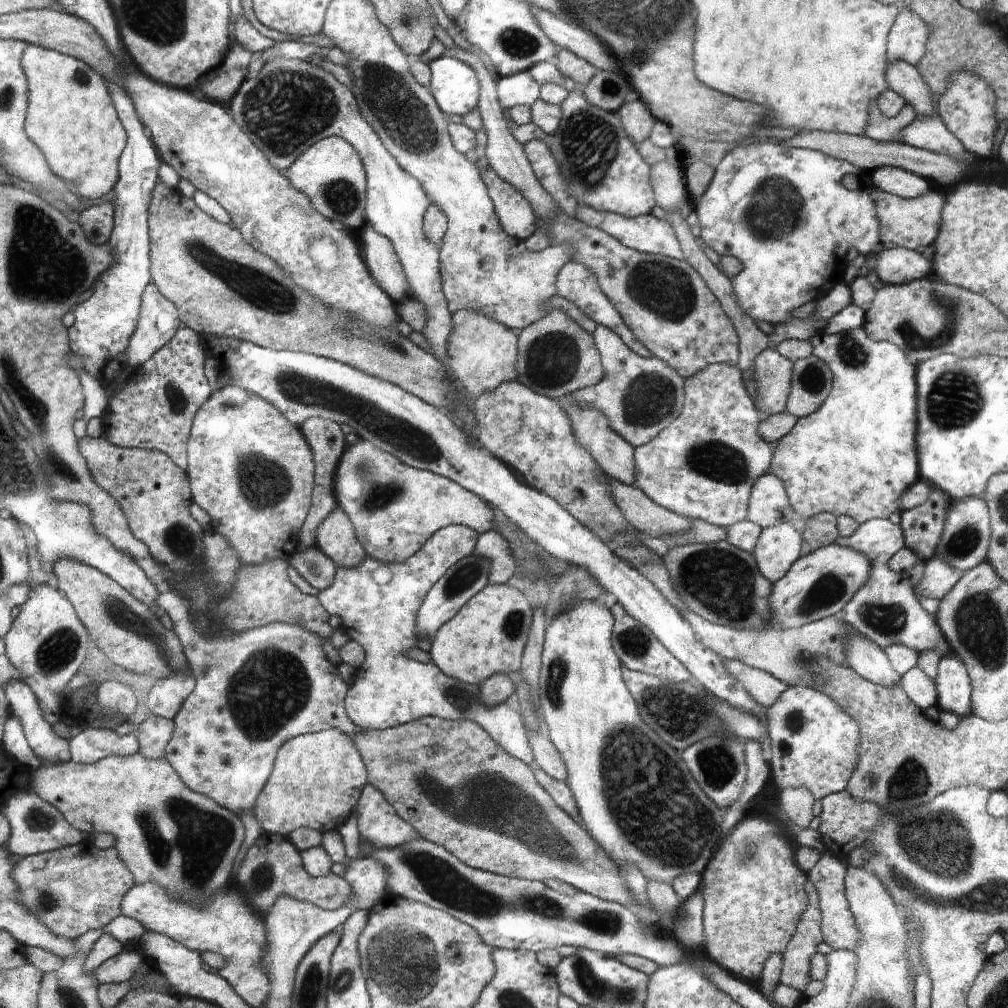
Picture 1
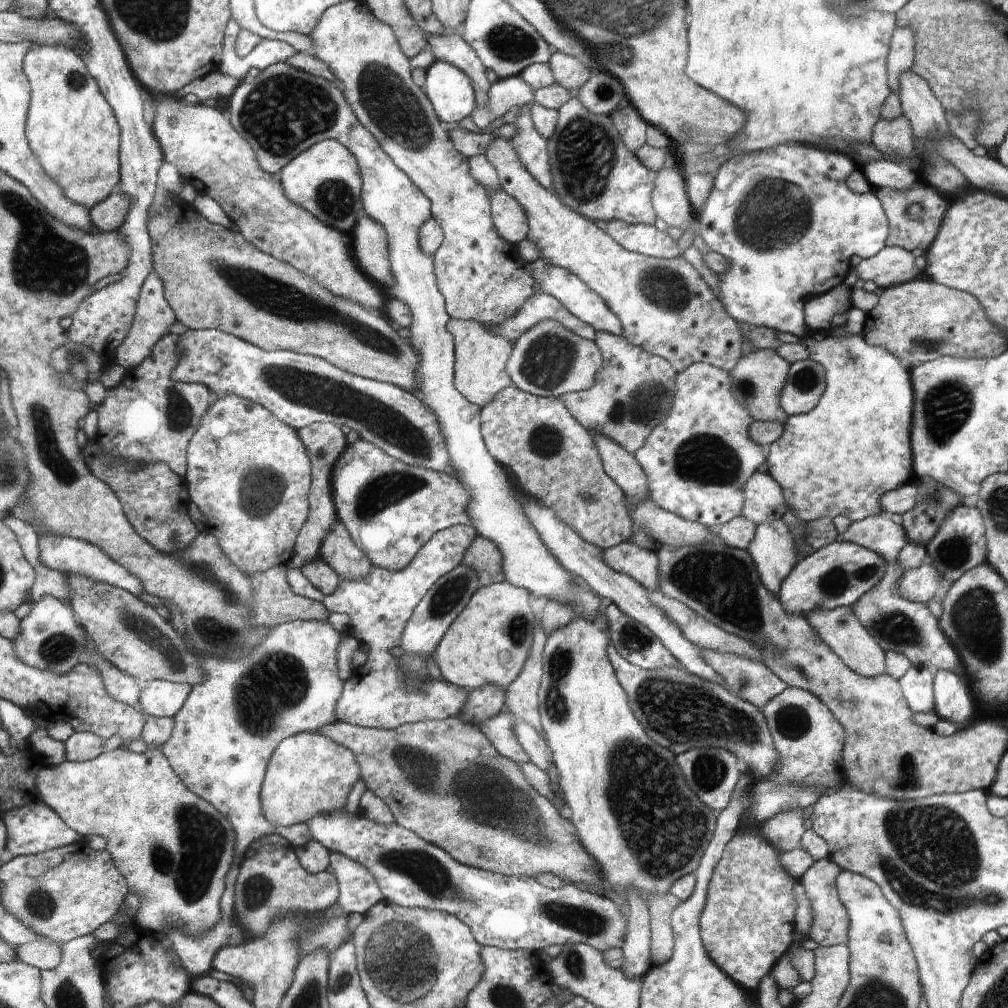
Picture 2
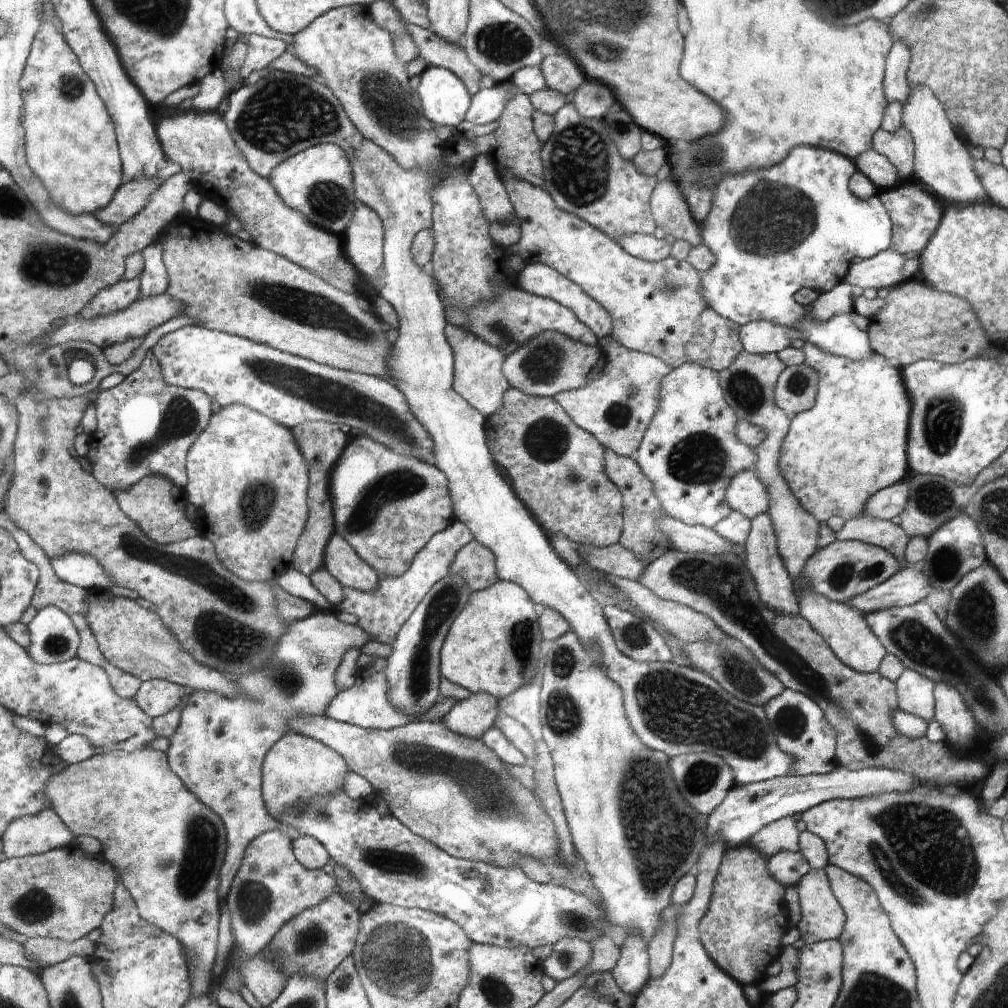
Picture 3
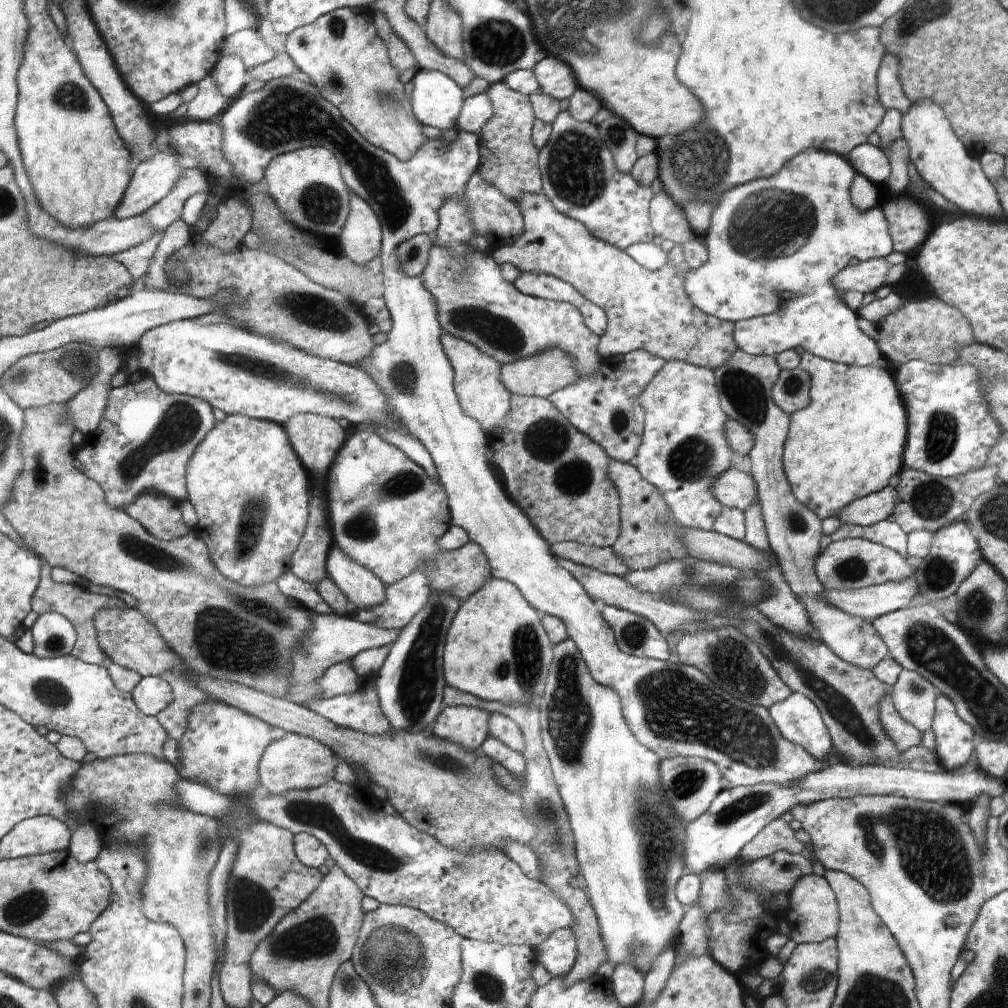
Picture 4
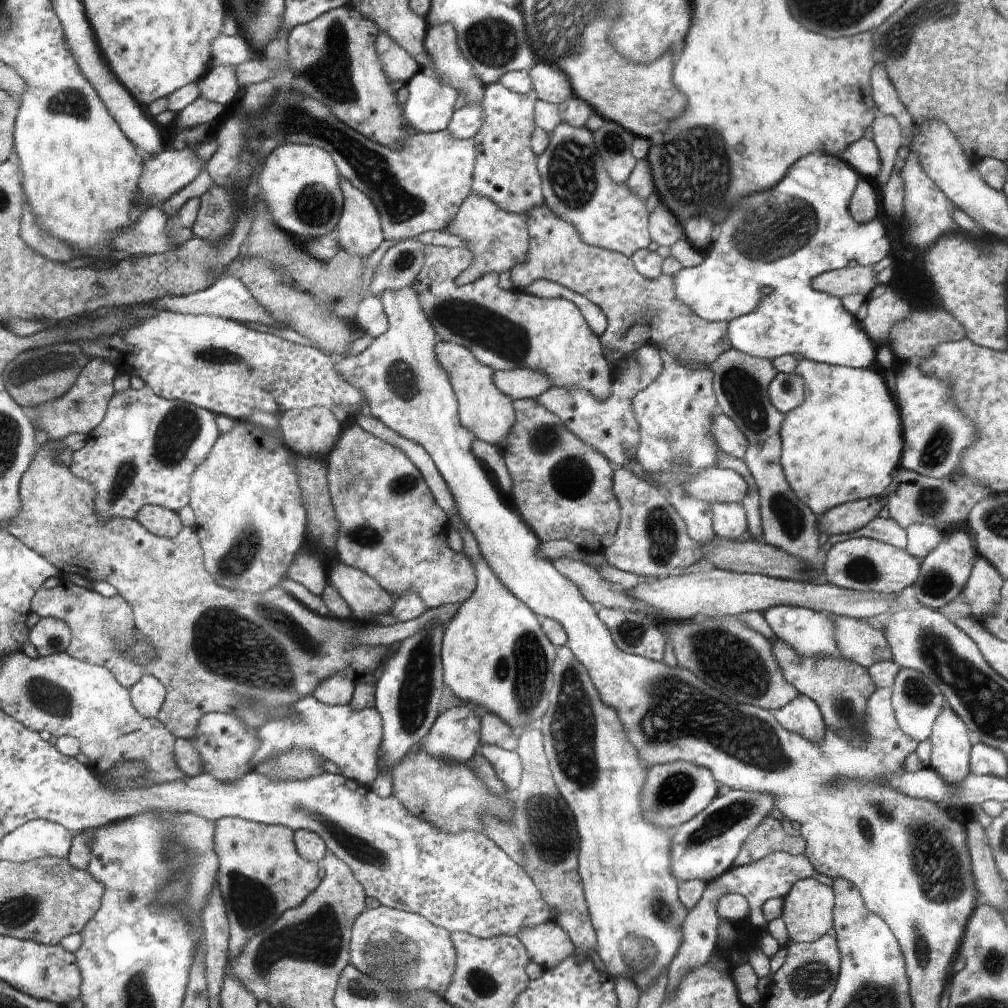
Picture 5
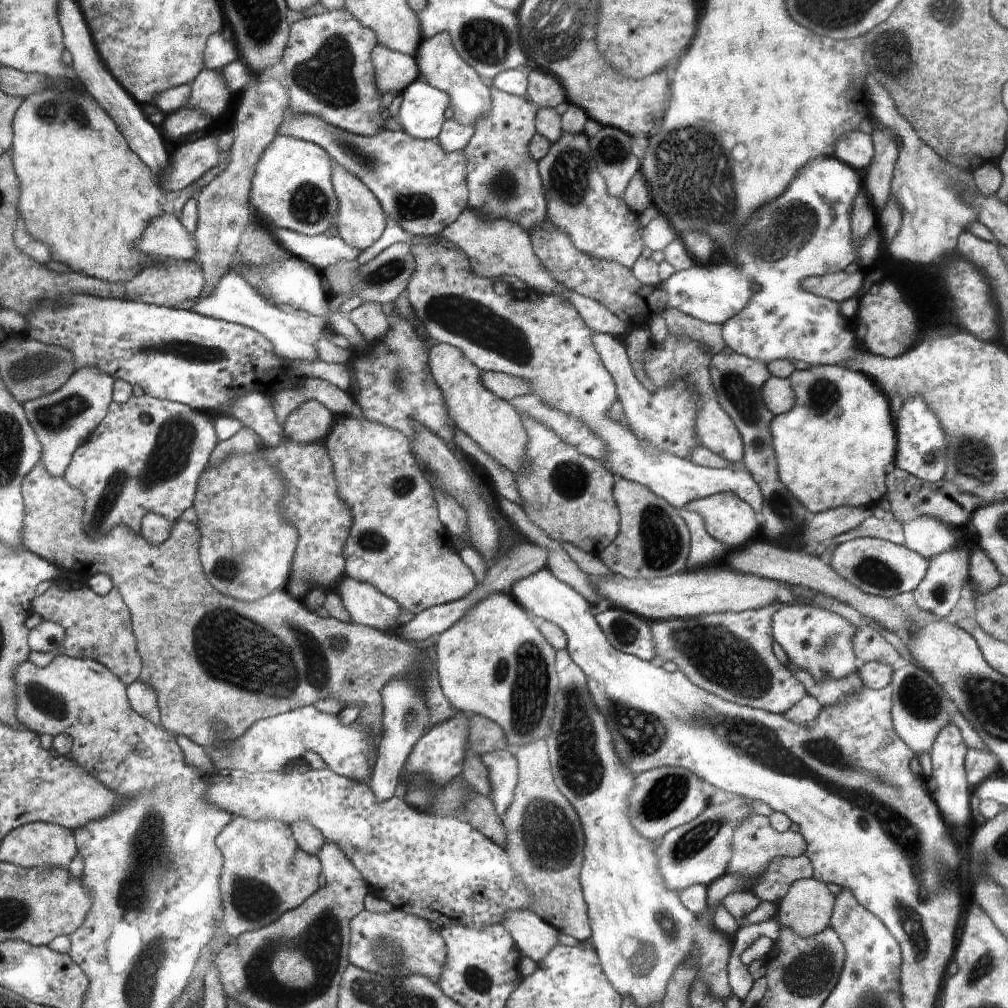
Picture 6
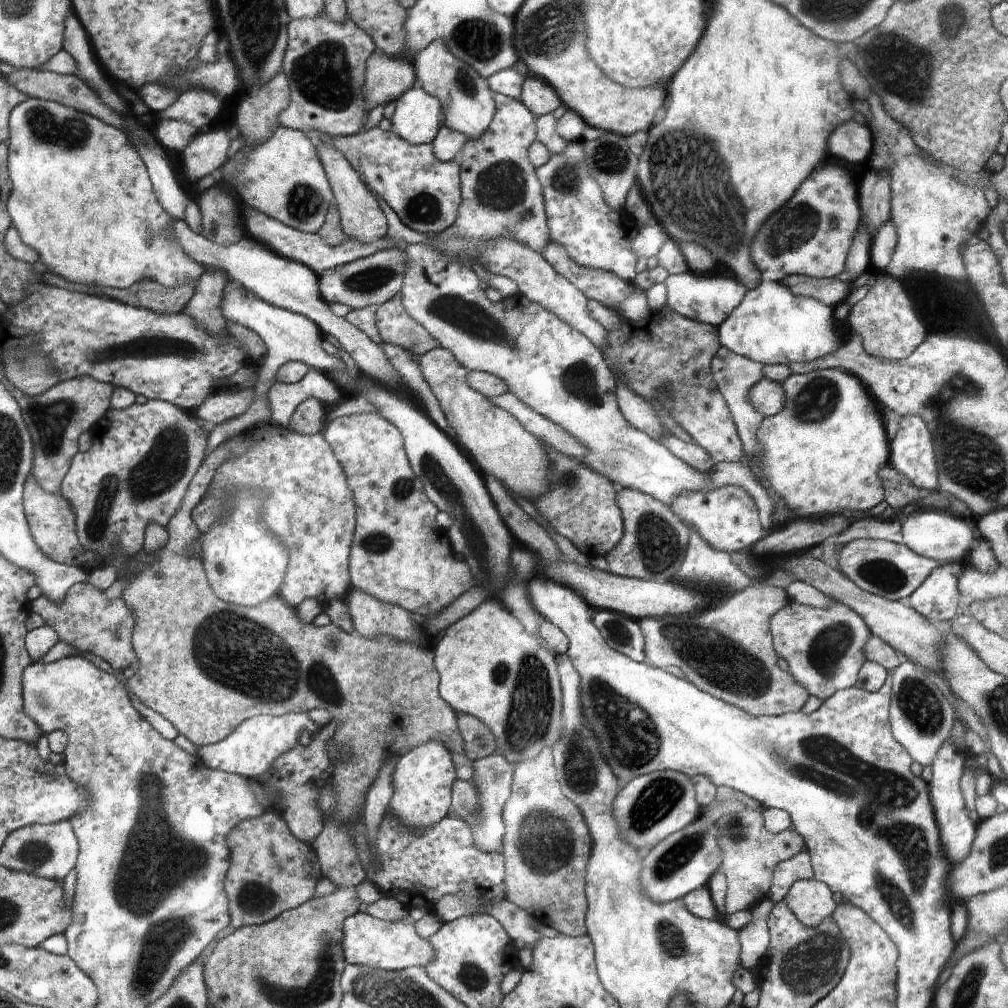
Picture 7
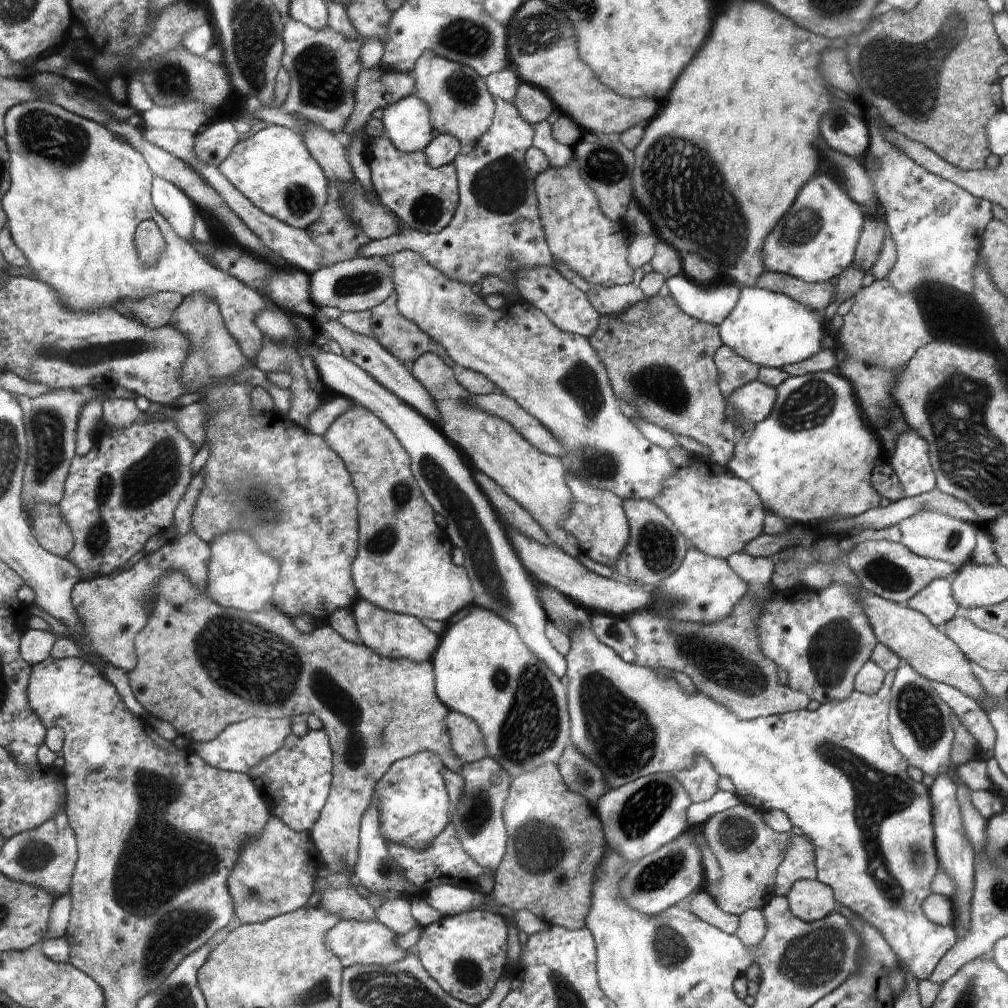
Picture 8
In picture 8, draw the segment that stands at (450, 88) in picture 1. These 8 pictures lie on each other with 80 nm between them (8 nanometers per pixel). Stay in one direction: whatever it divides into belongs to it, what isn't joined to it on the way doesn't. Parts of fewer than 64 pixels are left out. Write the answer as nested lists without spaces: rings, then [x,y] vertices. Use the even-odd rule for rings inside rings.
[[[416,94],[384,109],[385,135],[404,152],[423,150],[436,136],[429,104]]]

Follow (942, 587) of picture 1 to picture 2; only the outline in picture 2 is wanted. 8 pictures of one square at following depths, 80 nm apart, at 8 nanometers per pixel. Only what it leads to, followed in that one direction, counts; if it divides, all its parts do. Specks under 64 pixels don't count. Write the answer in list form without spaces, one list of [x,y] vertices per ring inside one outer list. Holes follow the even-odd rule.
[[[926,561],[922,566],[911,571],[905,571],[899,582],[900,594],[908,600],[926,603],[936,597],[936,592],[942,584],[943,576],[939,570]]]

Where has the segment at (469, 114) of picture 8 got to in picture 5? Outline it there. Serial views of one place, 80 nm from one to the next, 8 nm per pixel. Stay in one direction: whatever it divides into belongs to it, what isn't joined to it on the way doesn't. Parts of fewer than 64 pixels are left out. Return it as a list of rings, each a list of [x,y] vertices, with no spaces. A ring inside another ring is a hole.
[[[428,21],[427,24],[426,47],[427,51],[433,56],[439,70],[436,74],[443,81],[456,87],[458,92],[464,90],[467,94],[467,103],[478,101],[481,104],[481,100],[484,99],[484,94],[486,94],[486,86],[476,78],[472,64],[463,55],[458,43],[458,30],[453,22],[432,23]]]

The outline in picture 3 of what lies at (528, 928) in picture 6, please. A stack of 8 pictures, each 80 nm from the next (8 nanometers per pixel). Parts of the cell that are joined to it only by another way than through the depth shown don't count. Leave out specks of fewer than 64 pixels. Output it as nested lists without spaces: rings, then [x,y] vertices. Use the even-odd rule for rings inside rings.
[[[564,937],[554,944],[550,957],[544,961],[545,974],[560,982],[586,969],[591,961],[591,945],[579,938]]]

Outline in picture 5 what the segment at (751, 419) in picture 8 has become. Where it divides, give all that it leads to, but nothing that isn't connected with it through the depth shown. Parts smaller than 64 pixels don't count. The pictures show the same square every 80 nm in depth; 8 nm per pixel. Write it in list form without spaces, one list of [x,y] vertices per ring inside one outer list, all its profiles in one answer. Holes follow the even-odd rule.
[[[779,373],[770,384],[771,403],[786,414],[800,406],[806,398],[803,377],[794,373]]]

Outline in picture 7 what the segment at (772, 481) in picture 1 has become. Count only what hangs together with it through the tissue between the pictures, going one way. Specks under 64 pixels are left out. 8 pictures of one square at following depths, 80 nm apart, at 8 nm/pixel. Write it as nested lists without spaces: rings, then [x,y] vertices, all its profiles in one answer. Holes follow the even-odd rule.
[[[409,244],[404,250],[407,254],[407,266],[400,293],[407,313],[419,321],[439,340],[439,346],[452,352],[456,360],[470,372],[484,371],[503,378],[510,393],[520,397],[529,407],[559,424],[571,437],[588,447],[587,455],[578,459],[581,463],[608,477],[616,486],[637,488],[667,505],[672,505],[683,492],[710,492],[726,485],[745,488],[754,498],[762,515],[762,528],[766,531],[779,527],[773,519],[774,507],[770,492],[757,481],[757,476],[748,463],[721,462],[716,463],[709,471],[701,471],[677,457],[666,445],[634,428],[619,408],[617,380],[606,357],[582,331],[520,292],[504,297],[500,302],[492,302],[486,296],[486,291],[478,285],[480,278],[470,264],[449,259],[432,245]]]

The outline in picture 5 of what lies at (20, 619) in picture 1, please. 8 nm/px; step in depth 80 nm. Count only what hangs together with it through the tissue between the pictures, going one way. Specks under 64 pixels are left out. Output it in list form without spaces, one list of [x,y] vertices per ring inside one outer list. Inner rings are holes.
[[[54,617],[41,618],[32,627],[30,637],[40,657],[67,652],[74,639],[70,625]]]

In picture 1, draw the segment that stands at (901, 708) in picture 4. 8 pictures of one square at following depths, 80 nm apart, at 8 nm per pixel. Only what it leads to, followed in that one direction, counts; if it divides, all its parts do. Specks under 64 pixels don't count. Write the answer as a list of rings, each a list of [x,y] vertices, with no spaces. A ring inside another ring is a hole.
[[[920,667],[907,670],[900,679],[899,684],[921,711],[937,704],[937,688],[932,680]]]

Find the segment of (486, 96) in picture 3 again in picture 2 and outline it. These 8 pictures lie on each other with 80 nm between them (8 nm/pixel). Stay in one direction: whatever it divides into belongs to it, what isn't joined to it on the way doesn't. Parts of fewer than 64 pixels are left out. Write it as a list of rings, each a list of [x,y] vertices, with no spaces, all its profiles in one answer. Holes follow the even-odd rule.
[[[520,75],[498,80],[492,85],[490,102],[486,108],[477,106],[470,118],[479,132],[488,130],[491,122],[506,114],[510,108],[533,104],[535,90],[531,89]]]

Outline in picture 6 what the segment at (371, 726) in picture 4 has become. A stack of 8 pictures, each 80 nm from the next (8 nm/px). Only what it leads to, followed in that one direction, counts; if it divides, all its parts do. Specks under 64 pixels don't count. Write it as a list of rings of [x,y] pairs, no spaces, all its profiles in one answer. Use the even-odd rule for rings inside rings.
[[[304,705],[294,710],[280,713],[279,715],[259,720],[248,732],[245,732],[240,738],[236,739],[237,744],[232,753],[222,753],[214,751],[212,748],[207,750],[210,758],[213,760],[218,772],[222,769],[236,770],[242,769],[246,772],[278,772],[284,771],[292,760],[302,760],[307,750],[316,752],[326,767],[332,772],[343,777],[353,777],[360,783],[369,782],[375,761],[375,736],[368,727],[363,727],[358,721],[354,721],[348,726],[344,726],[337,717],[336,713],[320,712],[314,705]]]

